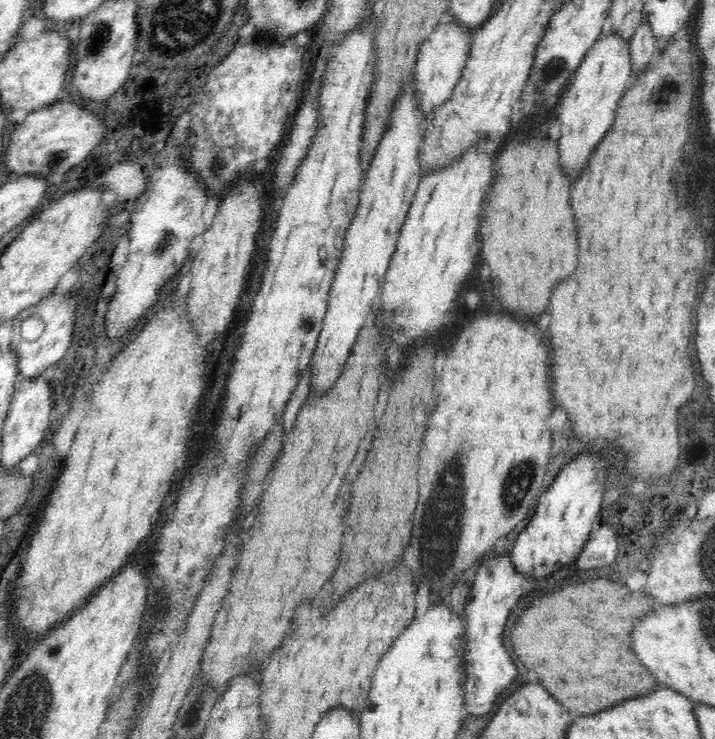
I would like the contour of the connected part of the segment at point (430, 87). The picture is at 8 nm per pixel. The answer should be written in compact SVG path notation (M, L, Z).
M445 18L433 27L428 38L421 42L412 79L416 85L414 99L420 105L424 116L427 116L434 107L440 108L452 96L468 60L471 35L472 30Z

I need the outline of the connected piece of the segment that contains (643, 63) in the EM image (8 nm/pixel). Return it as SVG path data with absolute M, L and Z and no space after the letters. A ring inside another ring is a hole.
M646 17L642 19L640 26L629 40L629 51L631 71L634 73L645 71L656 52L656 37Z

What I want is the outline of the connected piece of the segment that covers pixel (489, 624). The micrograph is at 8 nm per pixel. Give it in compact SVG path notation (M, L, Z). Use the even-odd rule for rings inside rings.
M502 554L493 559L484 560L472 578L472 586L464 609L464 661L466 680L465 712L474 716L488 714L496 704L498 696L509 688L518 676L518 670L504 648L504 626L510 616L510 608L516 606L518 598L524 594L522 584L526 576L520 573L510 555Z

